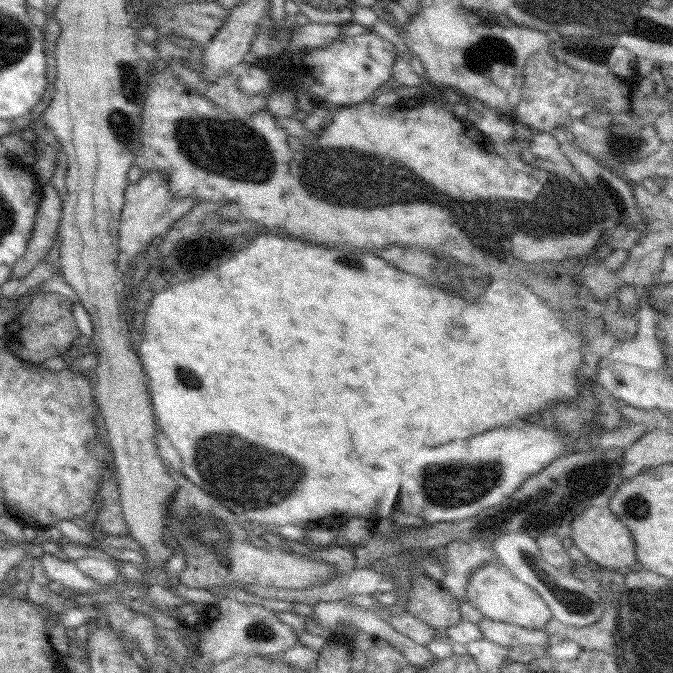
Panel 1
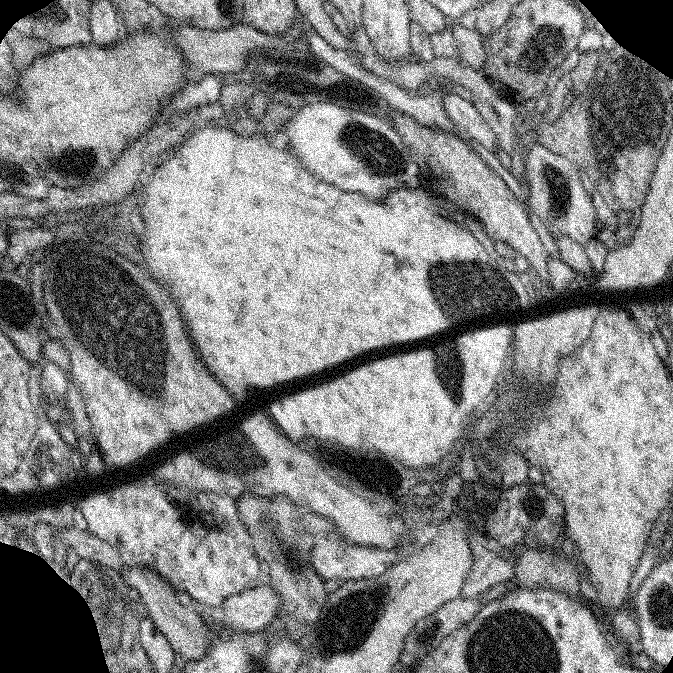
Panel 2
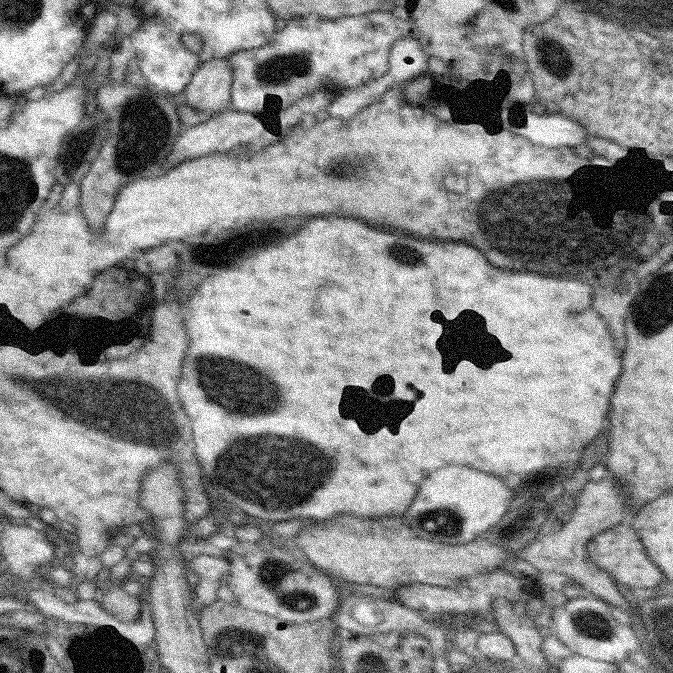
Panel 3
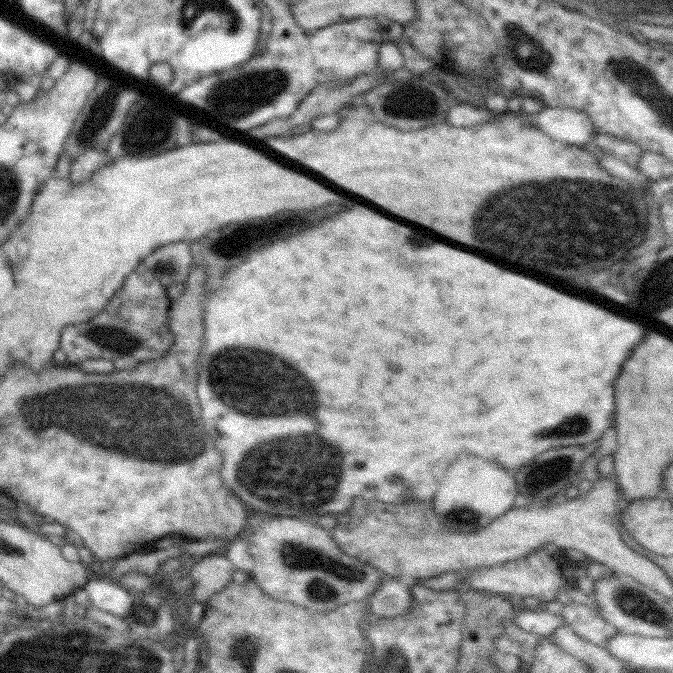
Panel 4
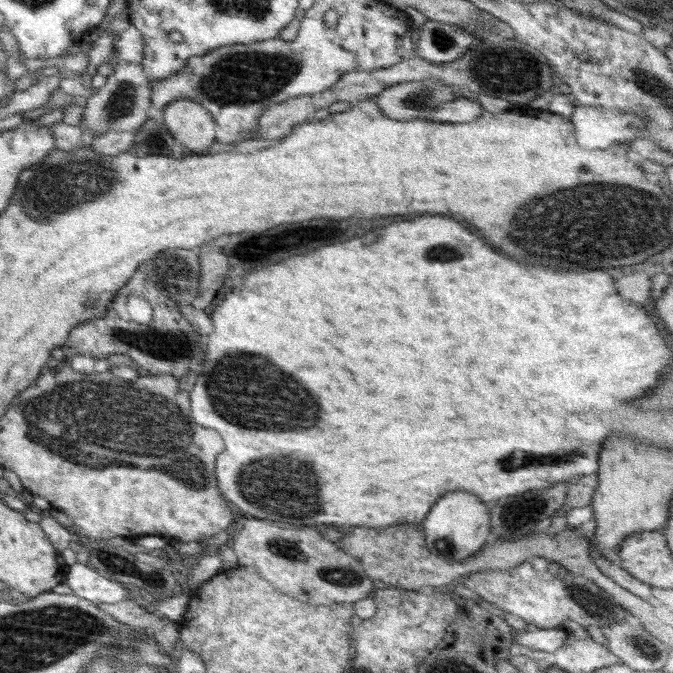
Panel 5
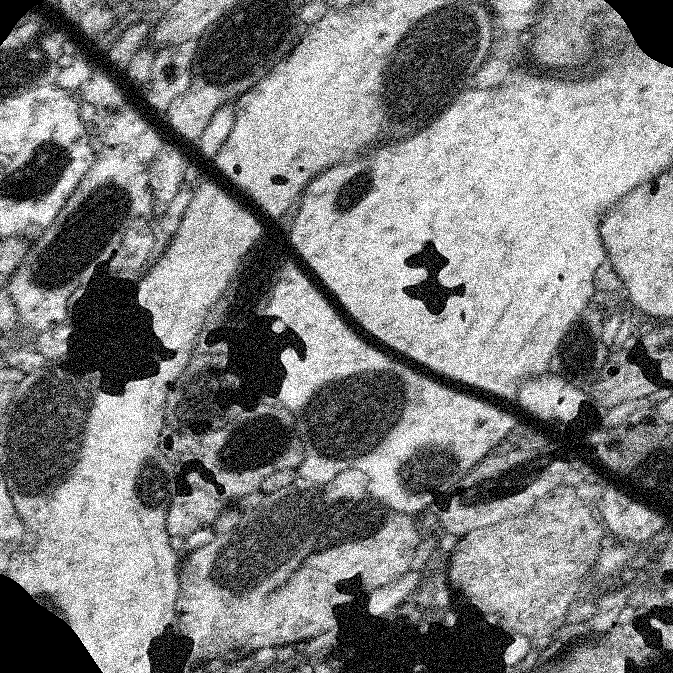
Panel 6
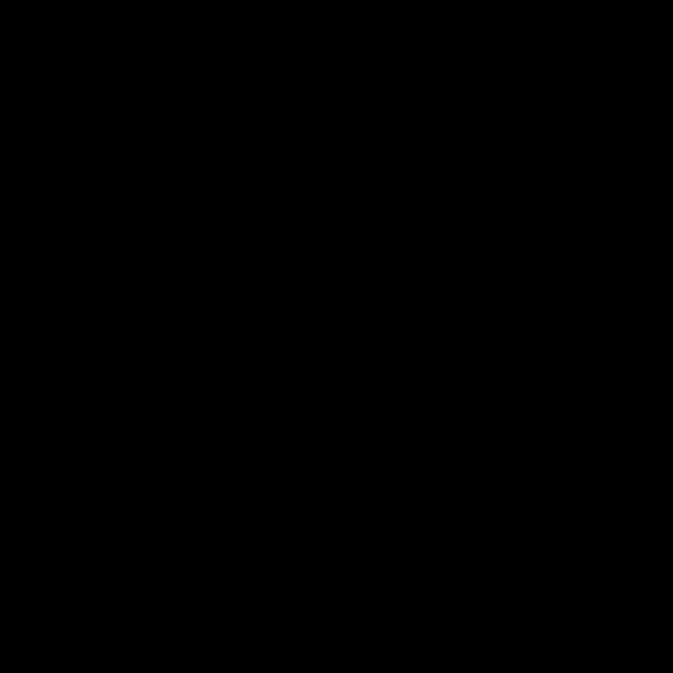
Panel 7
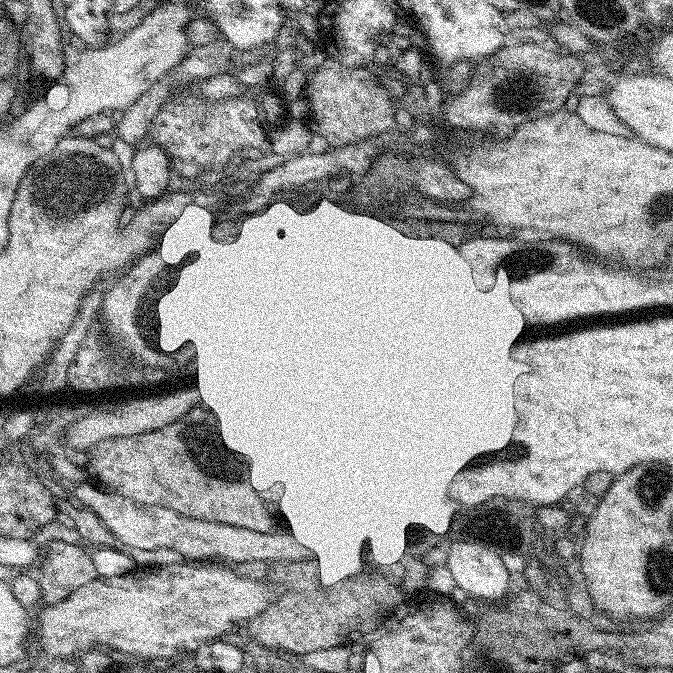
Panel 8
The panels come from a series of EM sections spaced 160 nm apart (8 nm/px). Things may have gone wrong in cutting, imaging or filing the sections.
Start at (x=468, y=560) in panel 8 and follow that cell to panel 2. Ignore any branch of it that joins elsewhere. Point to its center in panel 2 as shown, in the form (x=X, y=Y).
(x=349, y=149)

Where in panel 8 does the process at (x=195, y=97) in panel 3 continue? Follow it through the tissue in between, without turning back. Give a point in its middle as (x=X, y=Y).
(x=151, y=164)

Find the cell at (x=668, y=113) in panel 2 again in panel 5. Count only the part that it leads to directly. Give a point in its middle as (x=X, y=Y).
(x=263, y=652)

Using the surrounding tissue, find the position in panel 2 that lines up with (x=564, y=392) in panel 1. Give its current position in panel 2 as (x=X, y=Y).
(x=216, y=153)

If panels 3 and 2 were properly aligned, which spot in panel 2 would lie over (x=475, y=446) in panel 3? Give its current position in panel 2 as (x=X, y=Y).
(x=303, y=178)

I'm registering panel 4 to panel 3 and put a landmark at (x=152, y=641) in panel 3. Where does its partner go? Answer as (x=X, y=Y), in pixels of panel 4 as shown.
(x=174, y=649)

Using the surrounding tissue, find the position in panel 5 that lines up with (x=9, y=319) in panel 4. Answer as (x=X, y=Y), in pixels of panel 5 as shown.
(x=6, y=306)

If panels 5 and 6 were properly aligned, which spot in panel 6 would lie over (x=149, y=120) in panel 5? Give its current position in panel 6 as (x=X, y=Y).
(x=57, y=323)

